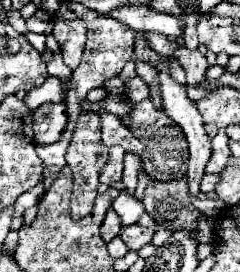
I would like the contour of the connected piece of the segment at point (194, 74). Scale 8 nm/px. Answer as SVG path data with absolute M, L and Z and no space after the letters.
M179 49L175 53L175 59L181 63L181 67L187 73L187 85L189 87L199 87L201 81L205 81L205 73L207 73L207 59L205 55L201 55L199 51L189 51L189 49Z

